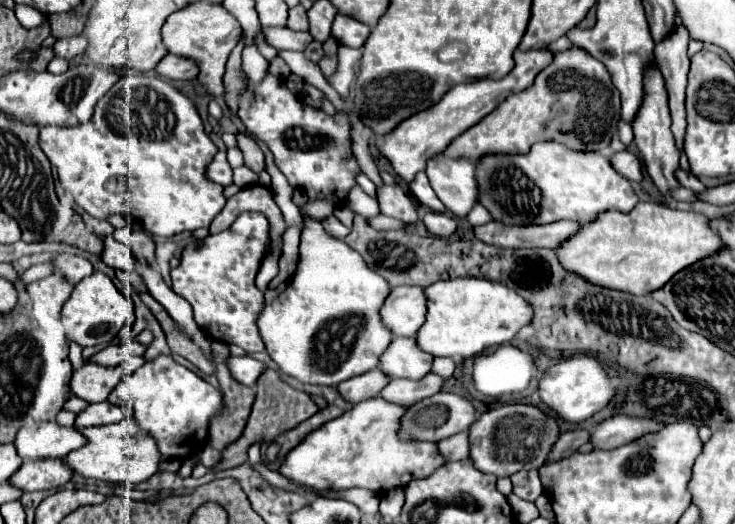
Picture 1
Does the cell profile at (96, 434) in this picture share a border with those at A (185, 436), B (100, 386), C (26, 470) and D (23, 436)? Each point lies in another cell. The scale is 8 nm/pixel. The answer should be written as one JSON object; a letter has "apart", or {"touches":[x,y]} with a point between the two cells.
{"A":{"touches":[147,433]},"B":"apart","C":{"touches":[67,466]},"D":{"touches":[77,447]}}

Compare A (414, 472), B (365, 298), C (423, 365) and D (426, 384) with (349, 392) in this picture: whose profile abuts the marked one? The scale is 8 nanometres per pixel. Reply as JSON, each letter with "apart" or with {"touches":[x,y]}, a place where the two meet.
{"A":{"touches":[365,399]},"B":{"touches":[356,375]},"C":{"touches":[383,373]},"D":{"touches":[383,387]}}

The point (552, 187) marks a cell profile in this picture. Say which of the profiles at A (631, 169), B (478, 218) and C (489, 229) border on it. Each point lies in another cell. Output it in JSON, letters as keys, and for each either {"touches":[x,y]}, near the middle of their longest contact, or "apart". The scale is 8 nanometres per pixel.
{"A":{"touches":[618,172]},"B":{"touches":[487,209]},"C":{"touches":[536,223]}}

